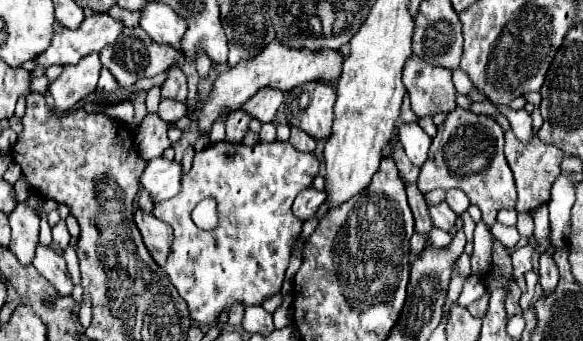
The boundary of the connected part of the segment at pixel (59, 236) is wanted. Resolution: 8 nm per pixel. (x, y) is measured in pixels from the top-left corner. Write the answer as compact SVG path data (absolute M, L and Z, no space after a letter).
M60 221L56 227L52 227L52 237L54 237L54 245L58 245L60 249L66 249L68 247L70 233L68 233L64 221Z

